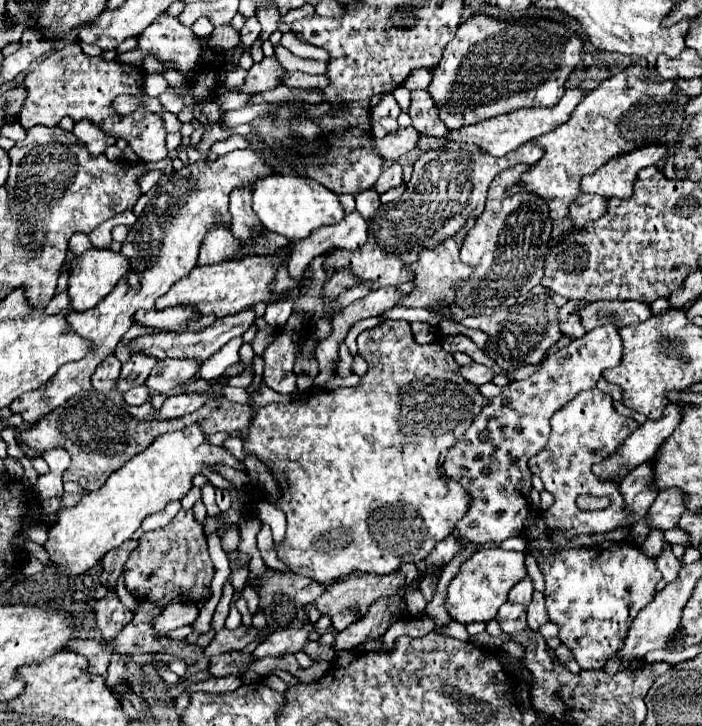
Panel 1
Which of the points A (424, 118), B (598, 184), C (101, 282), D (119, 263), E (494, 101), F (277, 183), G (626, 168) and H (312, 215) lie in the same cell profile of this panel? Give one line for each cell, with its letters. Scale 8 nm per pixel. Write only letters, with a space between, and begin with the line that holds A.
A
B G
C D
E
F H

